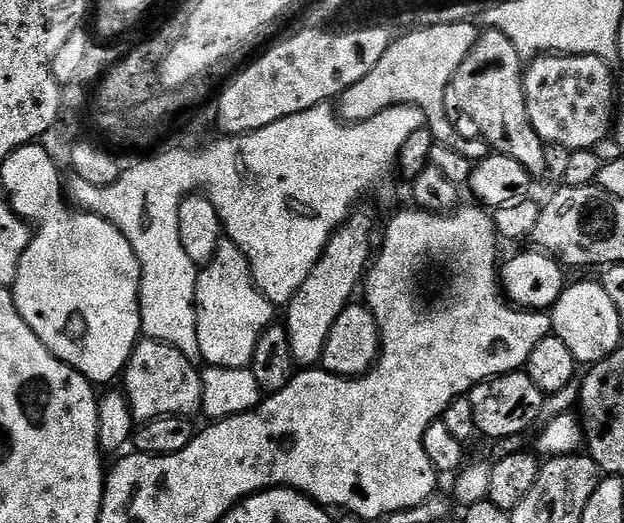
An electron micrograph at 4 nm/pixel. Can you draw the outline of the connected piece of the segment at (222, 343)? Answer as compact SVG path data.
M224 238L217 253L197 277L195 312L199 359L212 367L250 368L257 341L276 318L275 311L272 303L260 293L245 253L241 253L232 239Z

